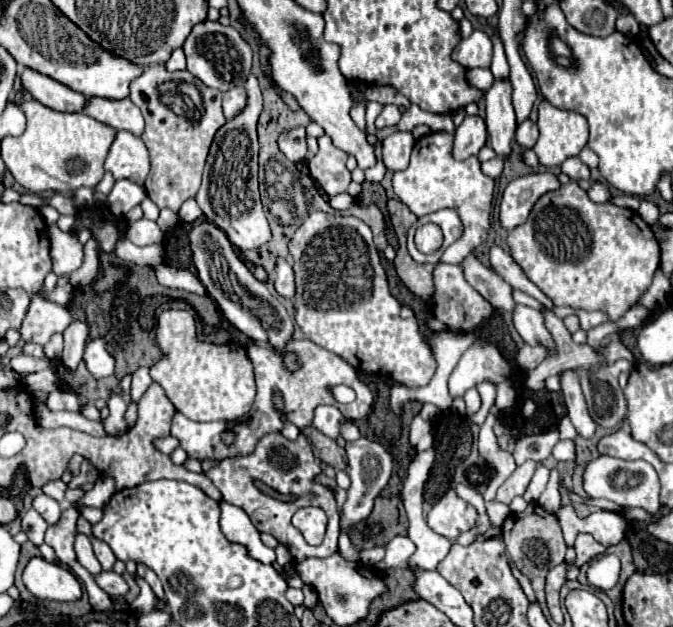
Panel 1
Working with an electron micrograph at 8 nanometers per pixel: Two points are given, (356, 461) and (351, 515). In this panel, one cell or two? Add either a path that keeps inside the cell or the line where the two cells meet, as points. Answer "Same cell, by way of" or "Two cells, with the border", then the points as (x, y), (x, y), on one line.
Same cell, by way of (352, 502)

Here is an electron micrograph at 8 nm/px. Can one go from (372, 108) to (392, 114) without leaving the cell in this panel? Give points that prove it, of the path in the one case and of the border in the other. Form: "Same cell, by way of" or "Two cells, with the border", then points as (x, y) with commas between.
Two cells, with the border (378, 130), (375, 127), (375, 121), (377, 120), (377, 117), (381, 114), (381, 111), (383, 110), (384, 106)

